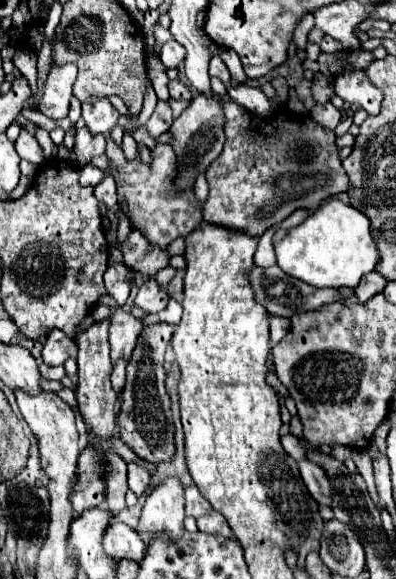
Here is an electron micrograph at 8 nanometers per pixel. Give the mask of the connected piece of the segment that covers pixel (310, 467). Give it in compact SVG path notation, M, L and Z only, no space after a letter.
M309 460L299 462L299 470L301 470L301 478L309 490L309 494L319 502L319 504L331 504L333 502L333 490L331 490L331 482L327 472Z

